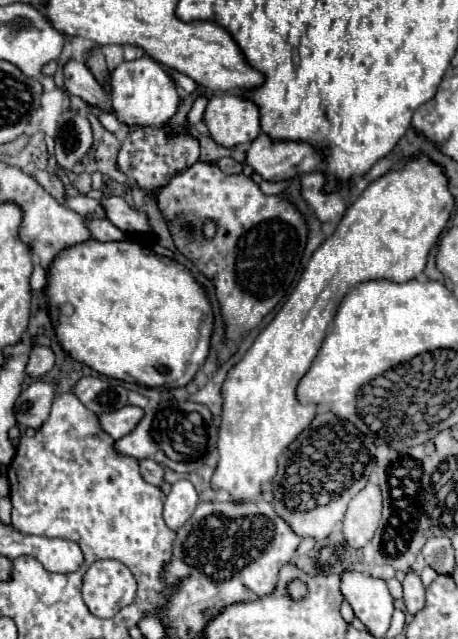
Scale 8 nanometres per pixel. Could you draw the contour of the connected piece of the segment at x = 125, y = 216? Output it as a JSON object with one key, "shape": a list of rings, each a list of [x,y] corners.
{"shape":[[[106,197],[104,207],[108,211],[108,219],[126,233],[148,233],[152,227],[148,223],[148,215],[132,209],[122,197]]]}

